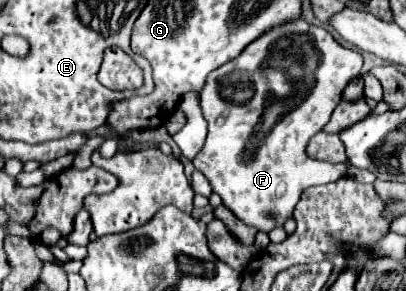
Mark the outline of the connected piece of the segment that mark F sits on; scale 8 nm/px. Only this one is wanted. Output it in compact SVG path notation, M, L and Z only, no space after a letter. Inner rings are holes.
M297 20L293 24L285 24L263 34L261 38L251 42L251 46L247 46L247 50L243 50L239 58L209 74L207 84L199 94L199 104L209 132L205 146L193 158L193 164L209 180L213 192L221 196L223 206L227 206L241 222L269 234L273 228L283 226L285 220L293 216L305 188L329 184L345 176L345 164L313 160L305 154L305 146L311 136L321 132L321 128L329 122L331 112L339 104L343 88L361 74L361 68L363 56L357 50L341 46L325 28L311 26L305 20ZM287 32L305 32L313 36L317 50L321 52L317 78L311 86L307 86L307 90L299 90L295 82L285 76L283 70L265 64L271 46L287 36ZM223 90L251 90L253 94L243 102L235 102L225 100L227 96L221 94ZM289 98L291 104L287 104L287 112L277 118L277 122L263 138L253 142L269 106L275 102L287 102Z

